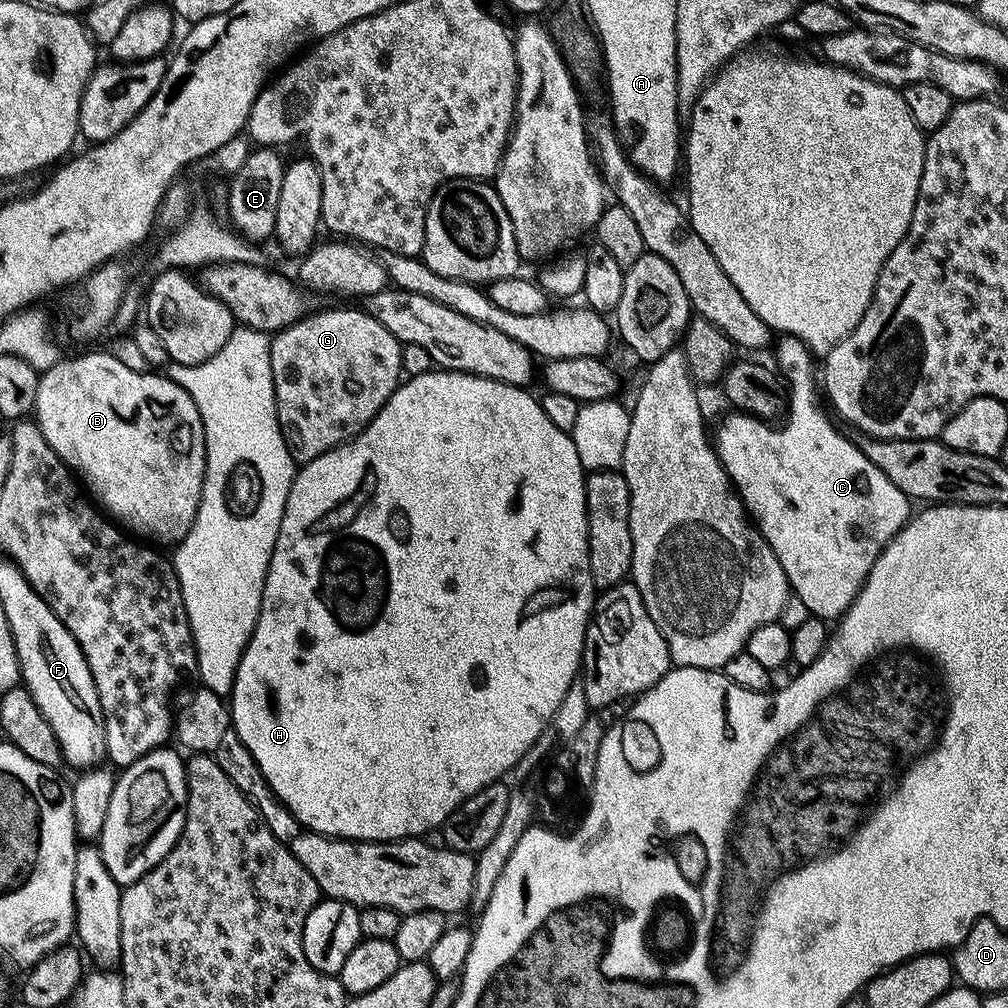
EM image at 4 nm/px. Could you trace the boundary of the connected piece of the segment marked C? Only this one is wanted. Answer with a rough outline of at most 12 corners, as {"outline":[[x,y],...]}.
{"outline":[[777,347],[779,426],[731,414],[716,457],[789,589],[855,602],[910,499]]}

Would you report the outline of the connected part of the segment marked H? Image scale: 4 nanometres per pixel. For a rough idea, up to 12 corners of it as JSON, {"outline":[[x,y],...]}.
{"outline":[[409,376],[297,471],[232,727],[420,838],[598,595],[539,399]]}

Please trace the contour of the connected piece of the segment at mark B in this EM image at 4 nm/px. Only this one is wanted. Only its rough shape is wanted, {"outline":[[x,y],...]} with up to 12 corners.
{"outline":[[111,351],[41,375],[36,425],[117,525],[175,546],[206,442]]}

